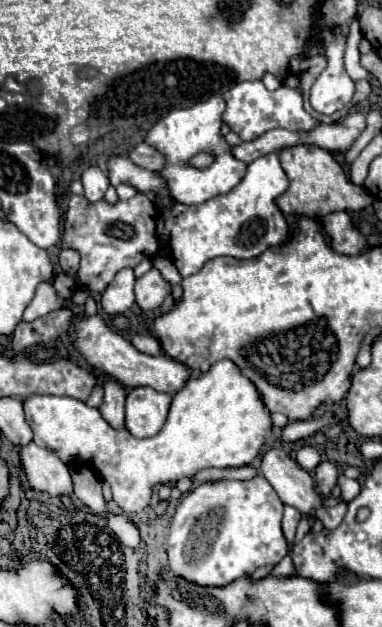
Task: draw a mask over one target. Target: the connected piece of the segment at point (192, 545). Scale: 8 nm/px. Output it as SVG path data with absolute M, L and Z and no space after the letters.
M264 476L252 480L206 482L188 492L174 514L168 538L172 574L210 588L222 588L260 566L276 566L288 554L282 536L282 502Z

